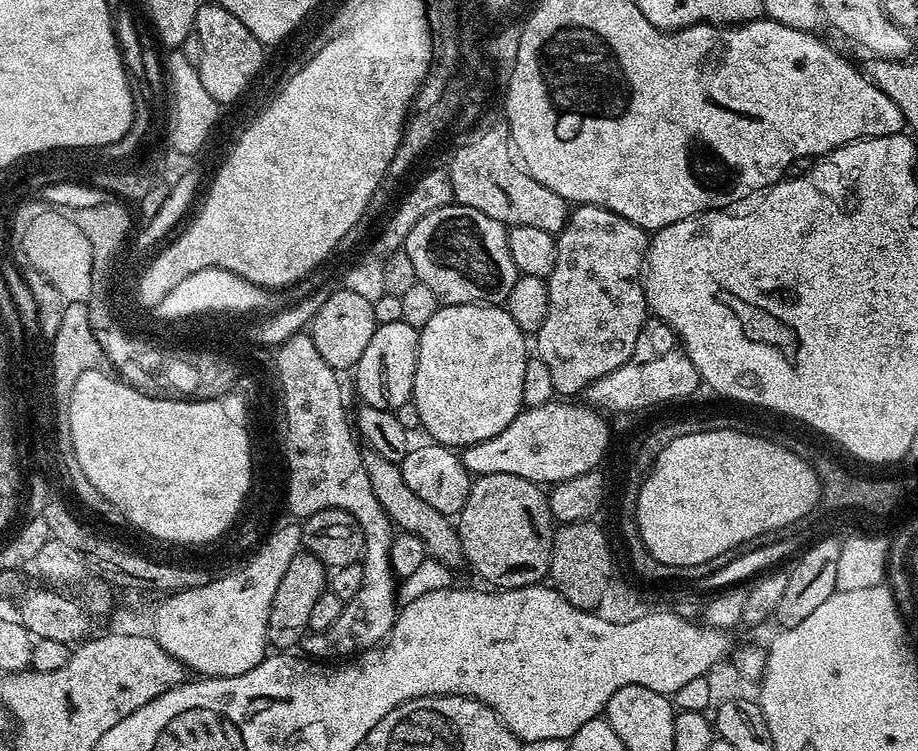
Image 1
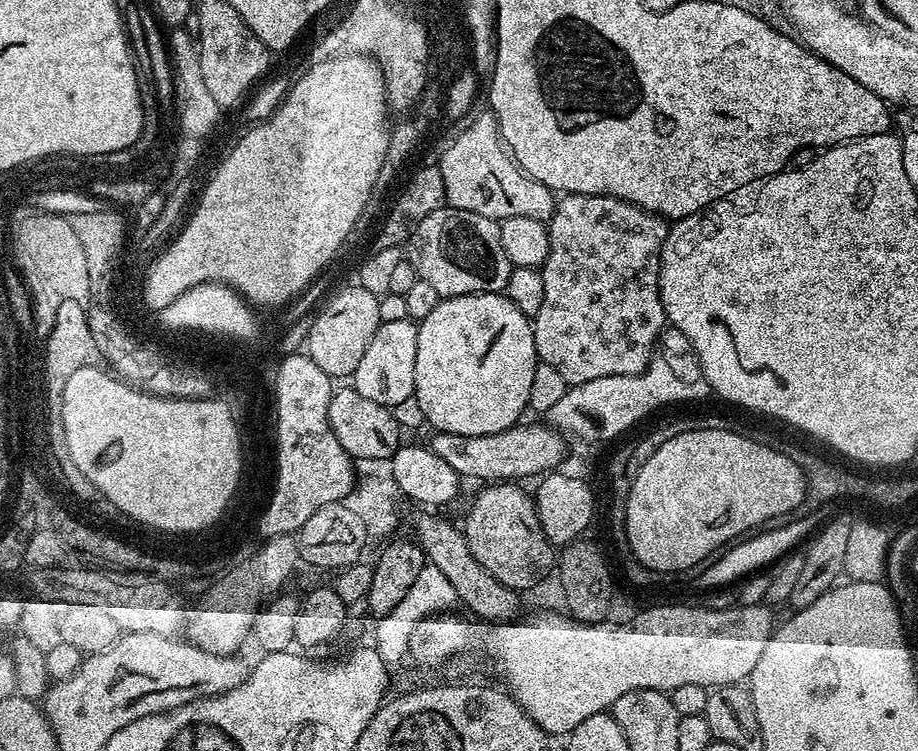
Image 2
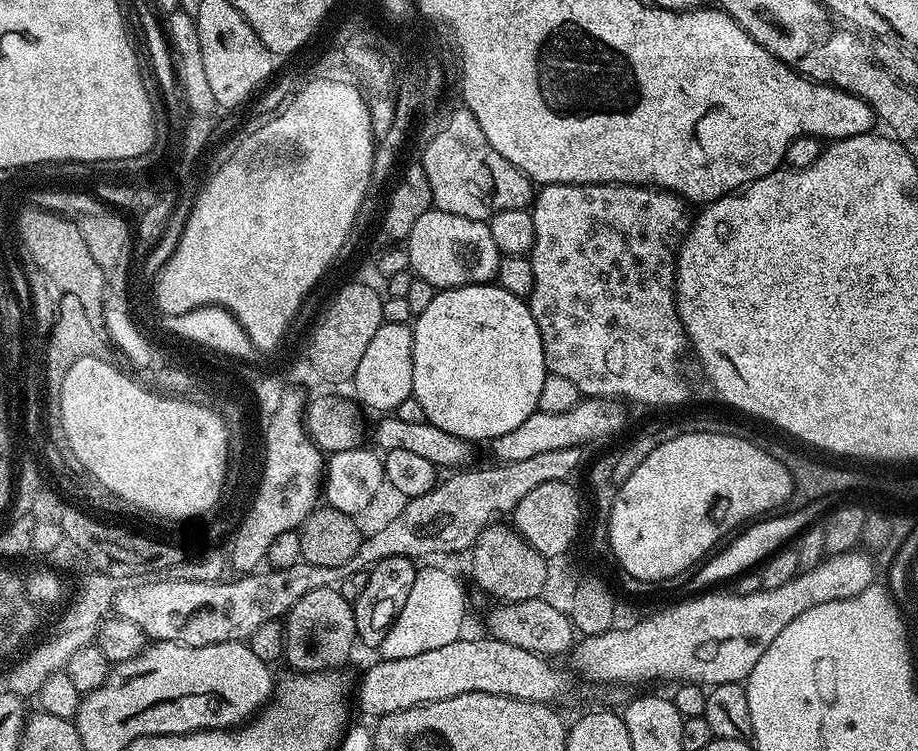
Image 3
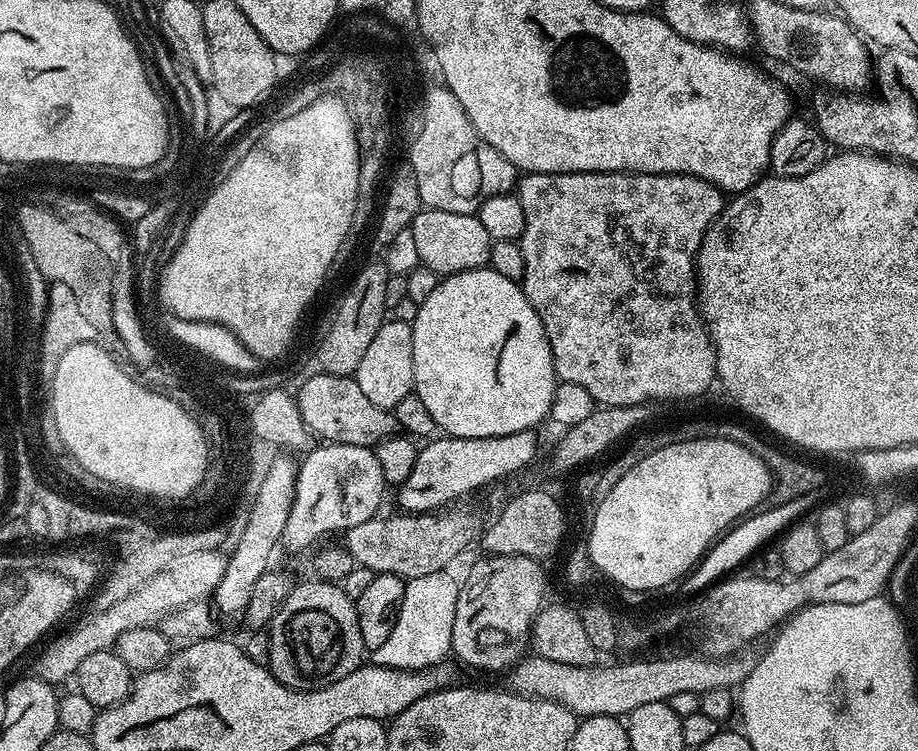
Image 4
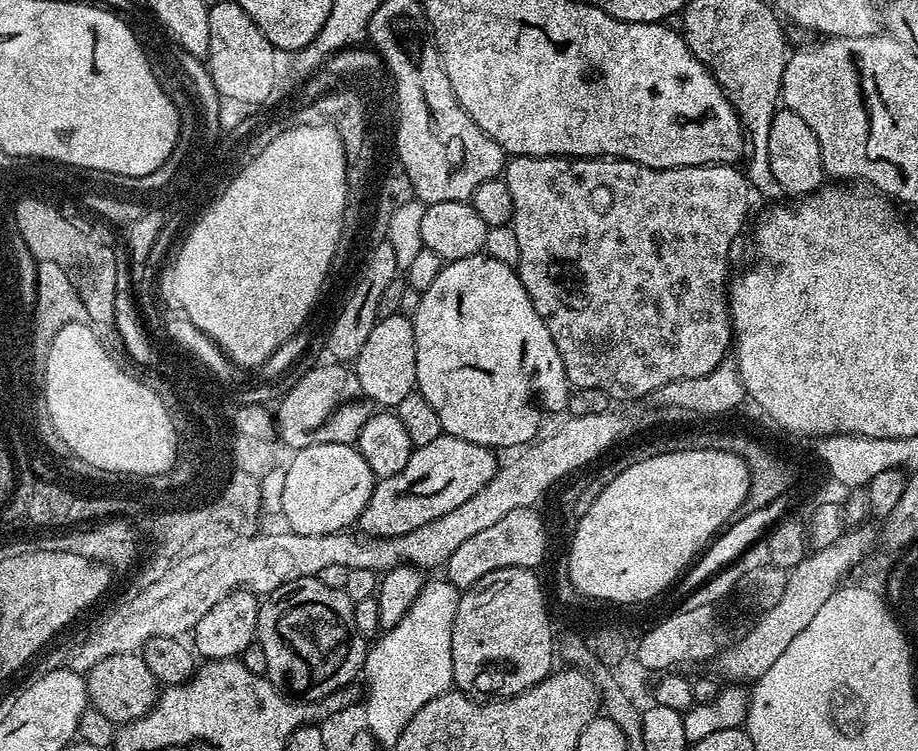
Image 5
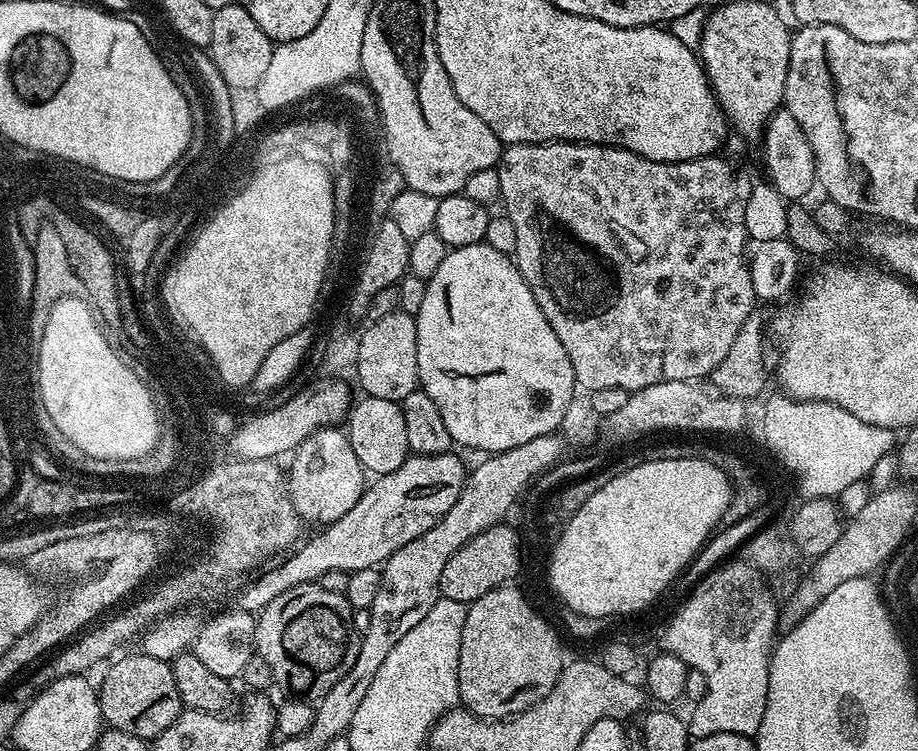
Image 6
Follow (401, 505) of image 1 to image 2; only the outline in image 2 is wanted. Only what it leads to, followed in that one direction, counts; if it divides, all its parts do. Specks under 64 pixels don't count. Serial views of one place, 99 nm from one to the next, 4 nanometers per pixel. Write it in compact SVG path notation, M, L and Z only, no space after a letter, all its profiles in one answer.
M422 516L416 522L414 540L424 551L427 563L433 564L435 568L442 570L442 574L446 574L450 586L454 586L457 601L461 605L464 603L470 611L481 616L481 618L478 617L481 621L508 622L517 615L515 614L517 593L502 582L498 582L498 578L491 576L480 565L478 558L470 554L470 546L459 523L451 524L440 516Z

